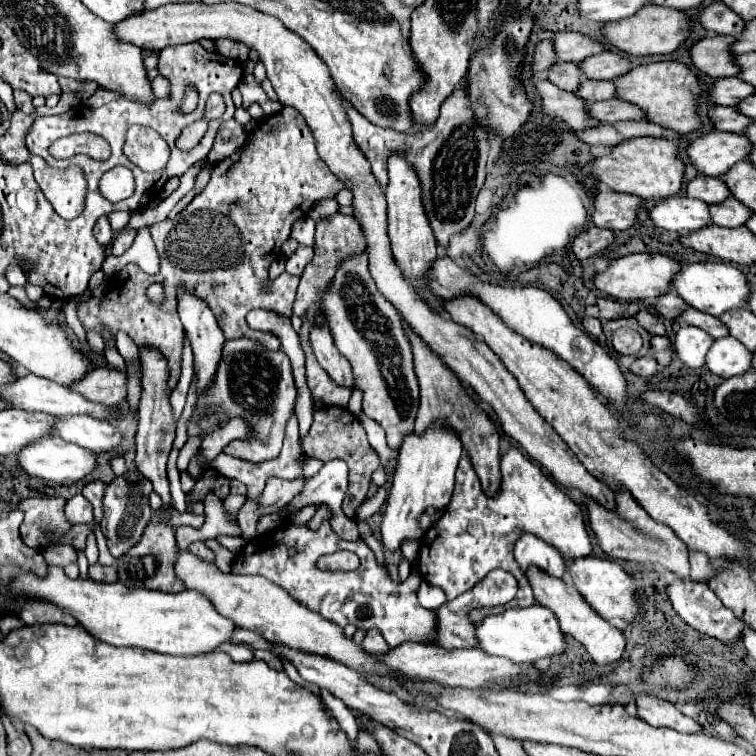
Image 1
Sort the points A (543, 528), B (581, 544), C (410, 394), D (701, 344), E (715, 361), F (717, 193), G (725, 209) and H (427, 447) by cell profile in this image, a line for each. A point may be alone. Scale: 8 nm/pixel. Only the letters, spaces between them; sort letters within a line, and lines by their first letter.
A B
C
D
E
F
G
H

